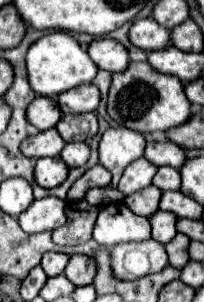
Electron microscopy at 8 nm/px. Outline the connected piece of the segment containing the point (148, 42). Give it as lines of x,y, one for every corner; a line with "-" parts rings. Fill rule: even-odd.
152,17
138,19
130,27
130,41
144,51
156,51
170,45
170,31

